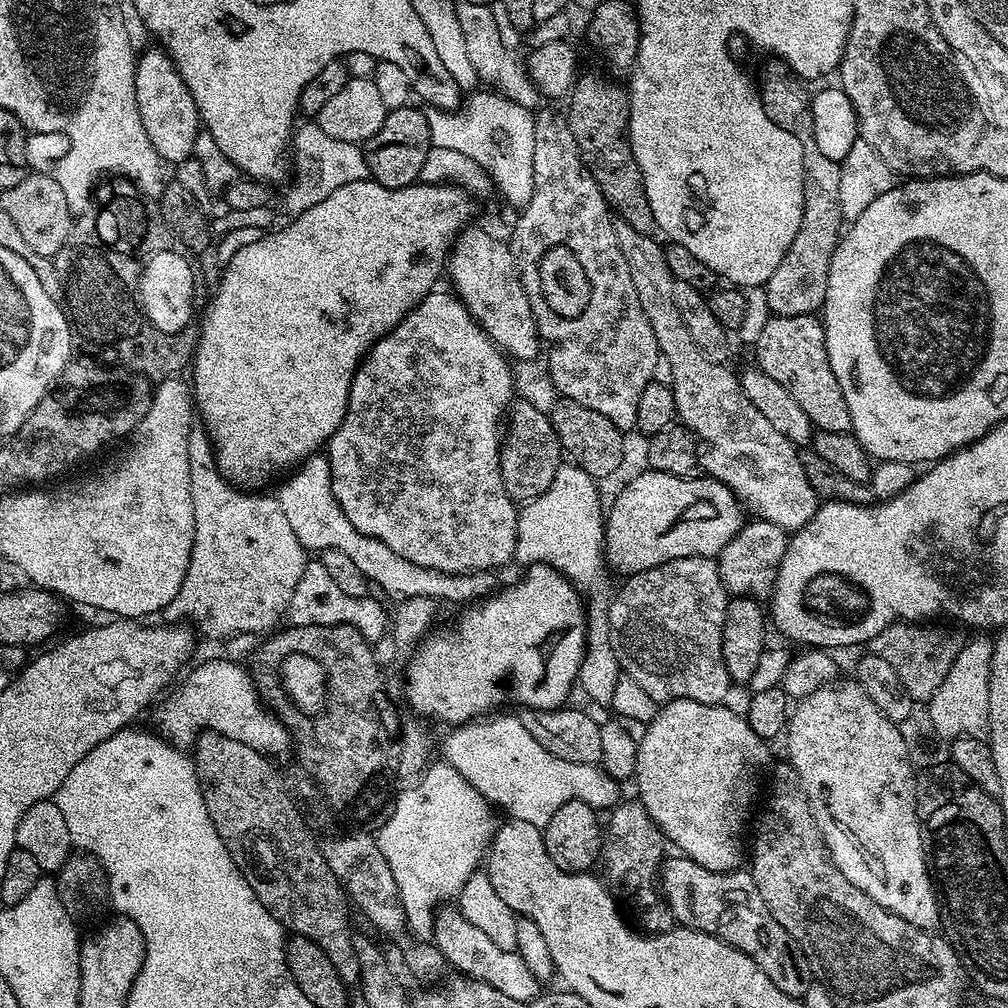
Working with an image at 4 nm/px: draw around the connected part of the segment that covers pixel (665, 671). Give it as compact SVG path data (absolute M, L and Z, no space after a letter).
M707 556L678 558L670 561L668 564L654 566L650 570L627 577L623 583L624 585L617 590L616 597L612 600L612 605L608 604L606 608L610 626L610 642L613 643L614 654L617 656L617 662L620 664L621 673L638 682L658 706L666 705L672 700L693 700L694 702L706 702L707 704L724 704L727 701L728 688L731 689L733 687L728 667L722 658L722 626L726 622L726 606L730 599L730 593L724 587L717 561Z

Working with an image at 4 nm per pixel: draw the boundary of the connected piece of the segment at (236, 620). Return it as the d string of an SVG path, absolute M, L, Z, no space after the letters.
M193 427L190 434L190 506L194 506L194 546L190 554L190 566L186 570L186 578L182 578L182 586L178 590L178 594L166 605L162 613L165 621L192 622L188 620L196 620L194 628L199 635L201 632L202 635L209 636L212 640L221 640L221 642L224 642L243 632L261 634L260 632L265 631L264 633L267 633L269 630L277 627L275 624L280 619L282 621L285 619L288 607L290 606L290 598L294 598L294 586L298 586L298 578L302 578L304 568L310 563L310 556L302 546L302 542L298 542L298 538L294 535L294 529L290 526L286 514L282 514L282 506L279 499L275 495L259 496L260 494L259 491L245 490L230 483L216 468L216 454L208 439L207 432L204 431L203 427Z

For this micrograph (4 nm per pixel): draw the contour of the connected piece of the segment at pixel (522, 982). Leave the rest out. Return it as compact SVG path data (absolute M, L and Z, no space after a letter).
M444 906L437 911L432 922L431 939L442 952L447 963L453 969L456 967L457 973L471 976L473 980L486 982L490 986L494 986L494 990L502 990L502 994L506 994L506 998L514 998L514 1002L526 1002L541 995L541 981L536 980L518 952L502 950L502 946L497 946L487 934L482 934L482 930L478 930L478 926L466 922L459 907Z

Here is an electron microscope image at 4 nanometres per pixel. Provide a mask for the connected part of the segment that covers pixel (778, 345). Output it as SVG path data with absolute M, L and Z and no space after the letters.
M773 315L762 329L762 338L754 346L755 363L774 382L784 384L790 394L794 394L794 402L802 406L804 413L811 418L813 425L822 432L851 432L852 419L850 406L846 406L846 398L842 398L842 386L838 386L838 378L834 378L834 370L830 370L830 358L824 345L824 325L815 315L811 316L778 316Z

